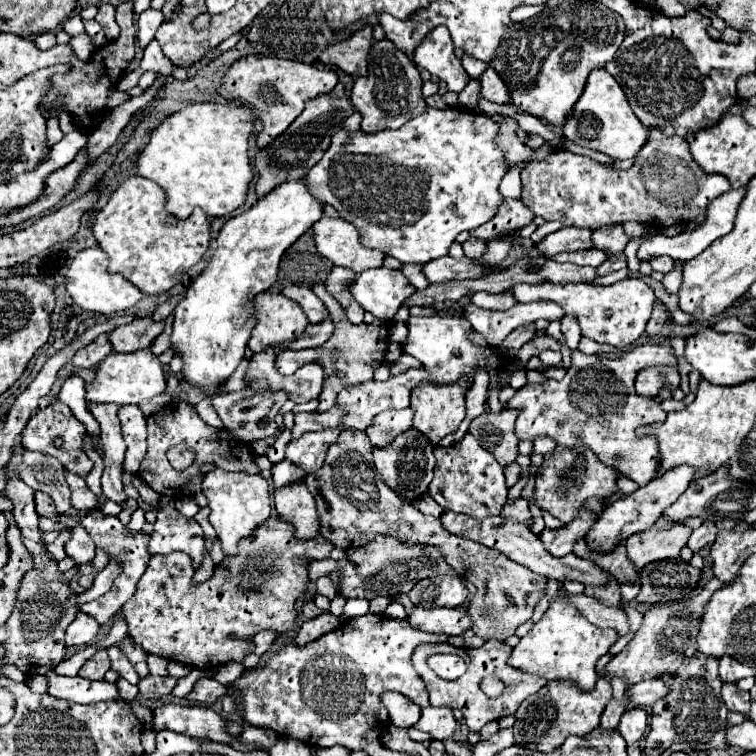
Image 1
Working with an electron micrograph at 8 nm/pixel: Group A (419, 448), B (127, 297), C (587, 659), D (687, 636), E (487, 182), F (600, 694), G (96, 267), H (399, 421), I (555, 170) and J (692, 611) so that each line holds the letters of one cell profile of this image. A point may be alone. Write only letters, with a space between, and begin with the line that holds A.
A
B G
C
D J
E
F
H
I

